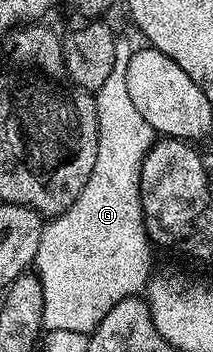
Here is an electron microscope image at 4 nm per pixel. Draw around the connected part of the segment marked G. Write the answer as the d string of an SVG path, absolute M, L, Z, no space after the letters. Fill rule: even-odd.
M123 38L115 41L115 57L113 70L105 78L95 97L97 122L97 162L93 162L93 174L89 174L89 182L85 182L85 190L77 194L77 202L69 206L60 216L48 219L43 226L41 246L37 246L37 254L33 265L44 290L43 328L46 331L75 330L88 334L121 302L130 296L139 296L146 289L147 281L153 275L151 268L151 252L153 245L147 239L147 227L143 221L141 206L141 166L145 162L145 154L154 146L157 134L133 103L129 95L129 85L125 74L129 70L133 45Z

